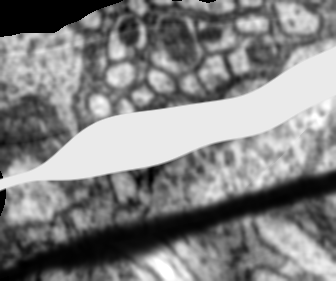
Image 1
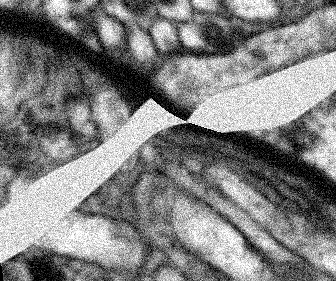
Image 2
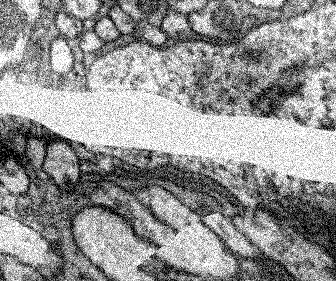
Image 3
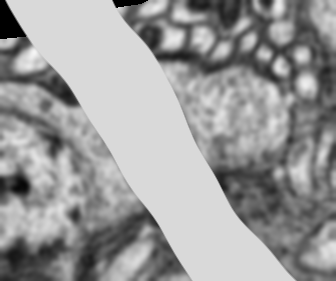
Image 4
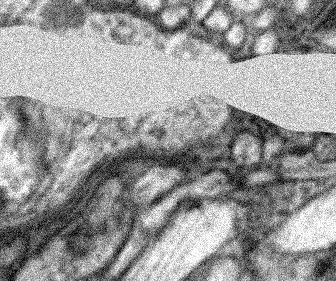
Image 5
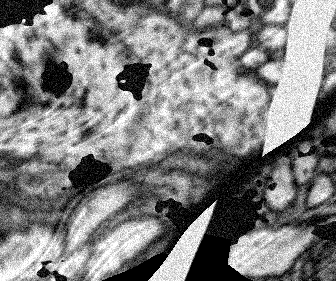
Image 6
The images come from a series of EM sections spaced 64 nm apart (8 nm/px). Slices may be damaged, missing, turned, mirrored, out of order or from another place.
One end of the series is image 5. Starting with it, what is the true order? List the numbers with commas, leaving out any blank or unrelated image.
5, 3, 2, 4, 1, 6

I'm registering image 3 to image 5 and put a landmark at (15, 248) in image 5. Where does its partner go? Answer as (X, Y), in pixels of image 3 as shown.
(332, 232)

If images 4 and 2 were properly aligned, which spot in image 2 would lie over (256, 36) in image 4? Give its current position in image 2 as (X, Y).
(102, 28)

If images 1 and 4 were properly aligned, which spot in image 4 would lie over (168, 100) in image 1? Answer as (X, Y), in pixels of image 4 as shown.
(239, 65)

